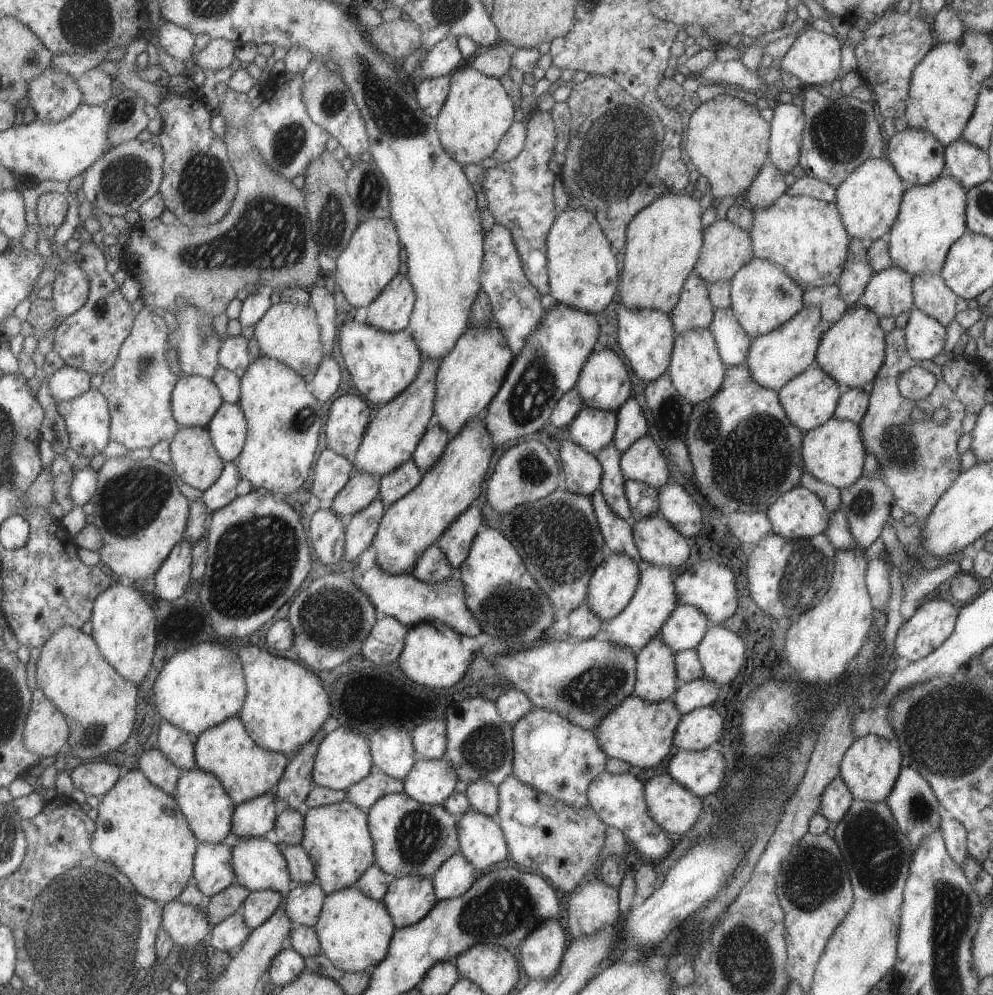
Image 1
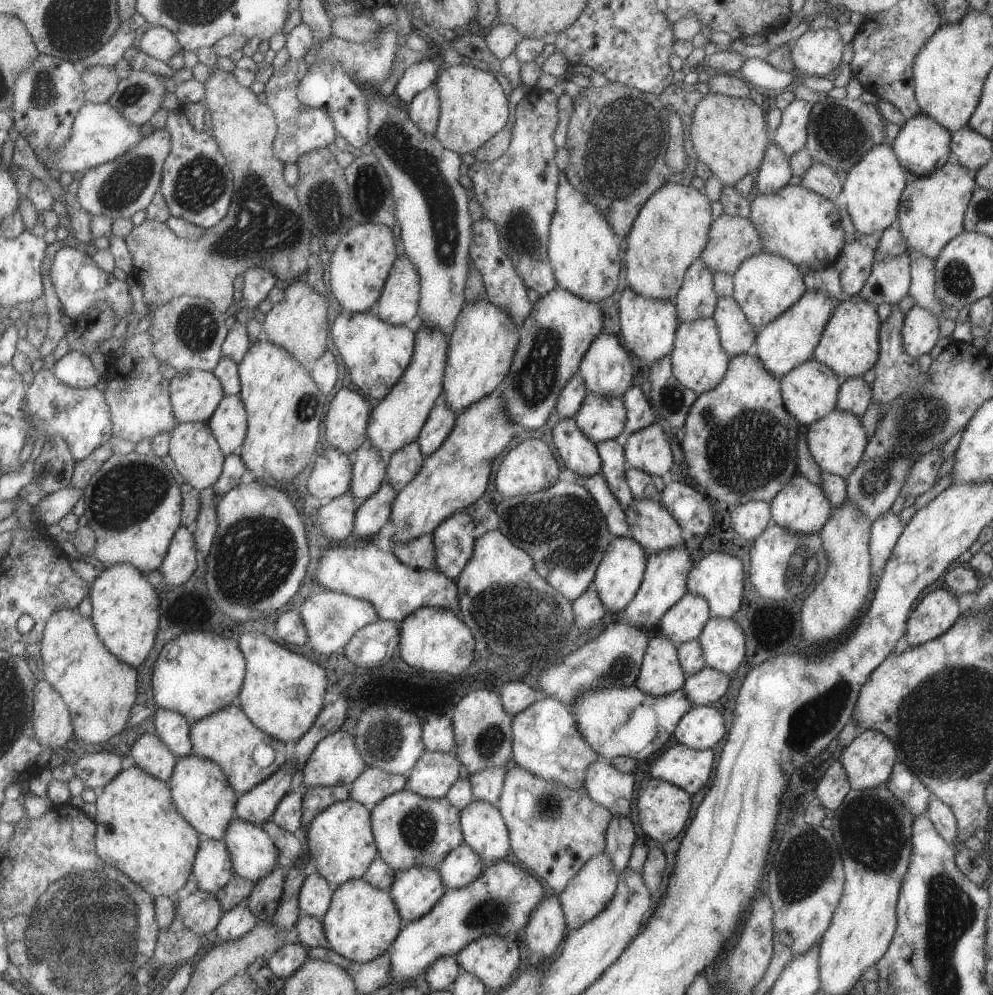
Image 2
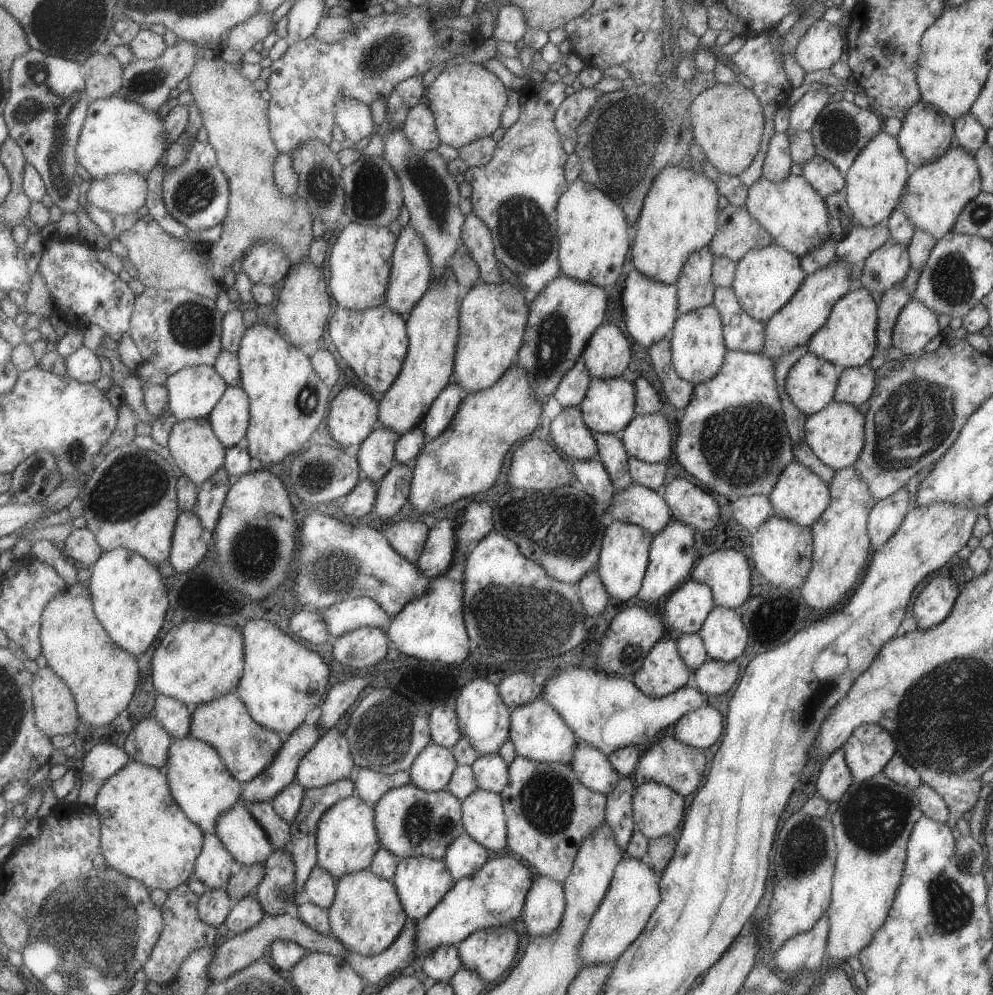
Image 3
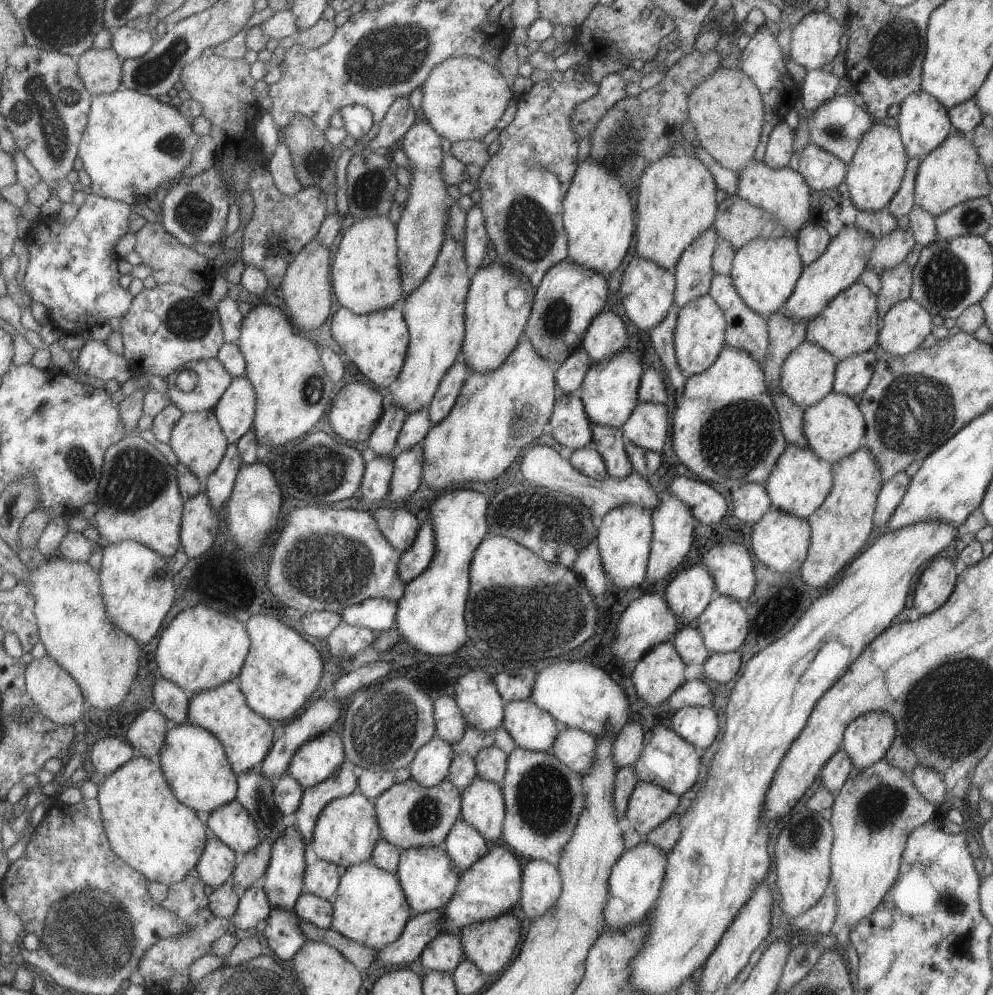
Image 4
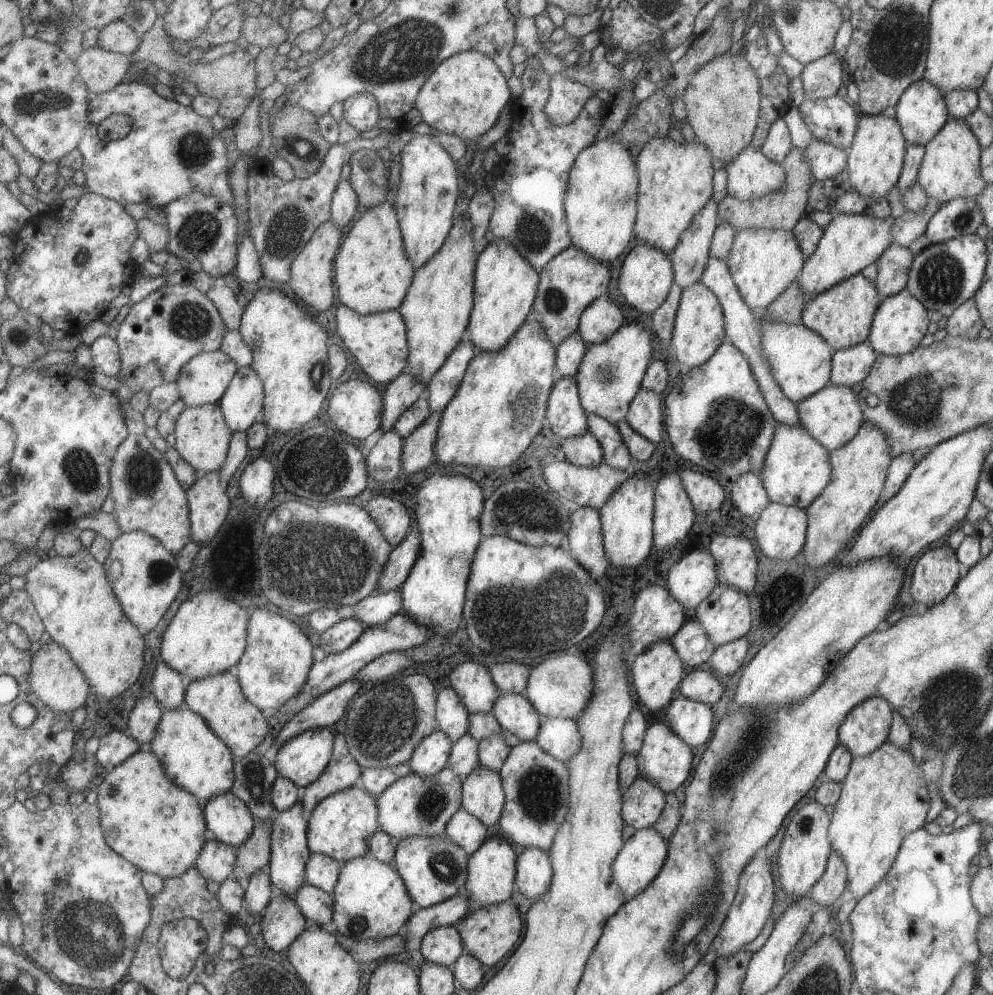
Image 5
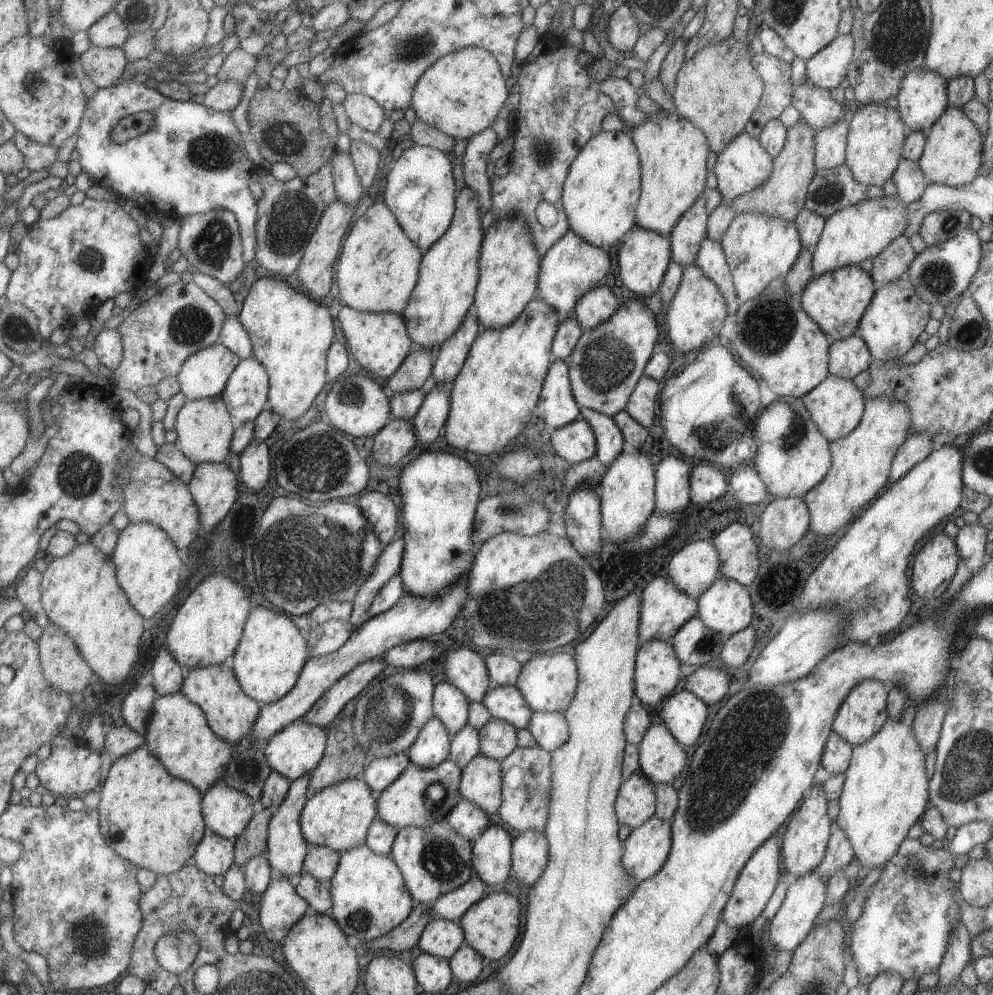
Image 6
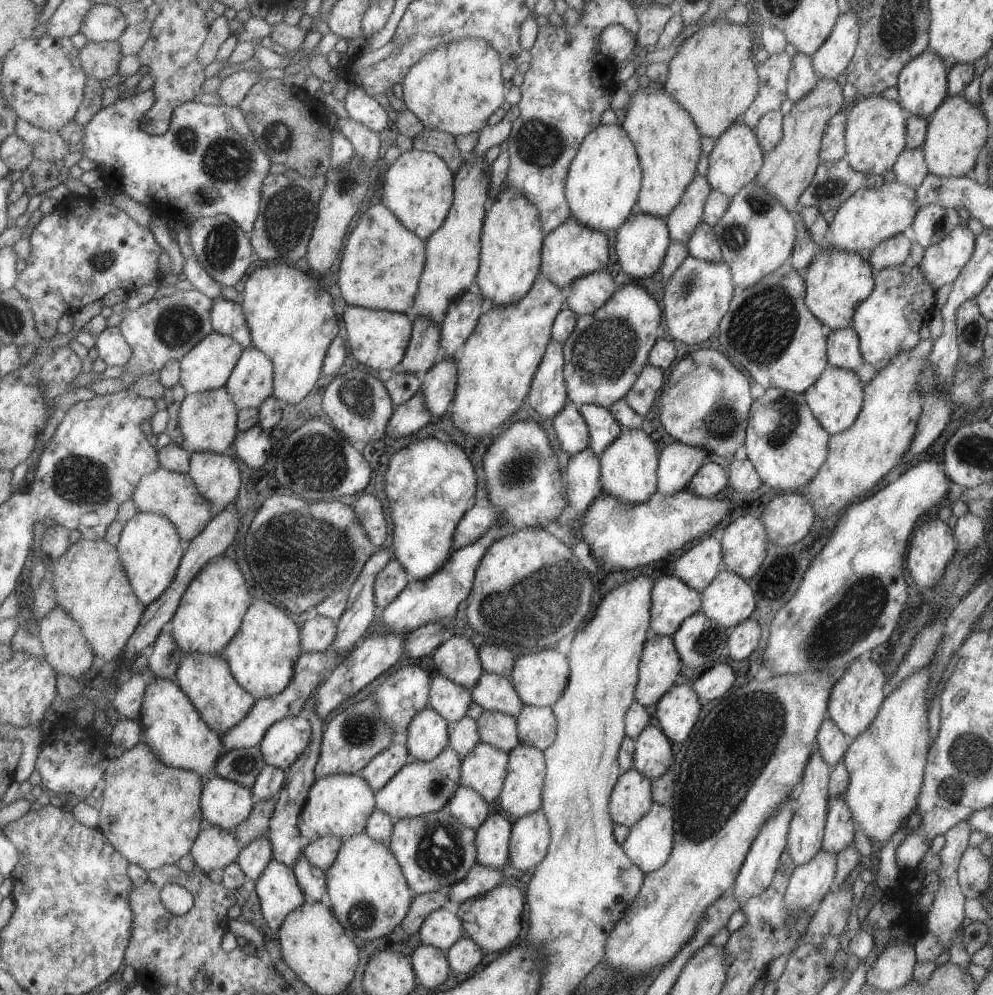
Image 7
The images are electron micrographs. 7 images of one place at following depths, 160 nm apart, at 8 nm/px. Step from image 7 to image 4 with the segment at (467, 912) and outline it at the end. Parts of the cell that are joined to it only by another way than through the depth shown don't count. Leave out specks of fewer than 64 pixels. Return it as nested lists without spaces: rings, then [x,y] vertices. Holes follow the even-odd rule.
[[[504,912],[495,918],[472,922],[461,927],[457,935],[460,938],[465,959],[469,959],[477,968],[486,975],[495,974],[509,964],[509,958],[519,942],[521,932],[520,919],[516,919],[512,912]]]

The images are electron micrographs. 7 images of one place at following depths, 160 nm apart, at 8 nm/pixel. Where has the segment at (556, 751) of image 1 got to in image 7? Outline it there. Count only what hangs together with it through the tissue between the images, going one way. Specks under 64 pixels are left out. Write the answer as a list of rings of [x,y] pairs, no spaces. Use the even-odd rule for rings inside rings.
[[[485,671],[470,690],[470,697],[482,709],[502,712],[513,718],[517,718],[524,705],[507,678]]]

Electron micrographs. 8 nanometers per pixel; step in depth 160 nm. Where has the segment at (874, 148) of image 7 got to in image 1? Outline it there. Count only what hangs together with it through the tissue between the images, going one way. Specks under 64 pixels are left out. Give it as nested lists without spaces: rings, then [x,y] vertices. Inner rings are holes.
[[[884,157],[865,160],[851,172],[839,187],[835,188],[834,204],[837,206],[841,224],[850,240],[869,244],[888,235],[896,220],[905,189],[895,170]]]

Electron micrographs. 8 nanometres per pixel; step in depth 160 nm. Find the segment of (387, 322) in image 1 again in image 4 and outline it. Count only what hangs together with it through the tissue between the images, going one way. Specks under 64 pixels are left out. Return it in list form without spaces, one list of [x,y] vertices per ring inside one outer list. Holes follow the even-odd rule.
[[[417,122],[411,125],[398,143],[408,160],[406,170],[410,174],[408,195],[396,223],[396,257],[404,297],[427,276],[447,236],[448,208],[452,200],[447,195],[447,185],[441,178],[441,160],[445,153],[441,151],[439,137],[428,122]]]

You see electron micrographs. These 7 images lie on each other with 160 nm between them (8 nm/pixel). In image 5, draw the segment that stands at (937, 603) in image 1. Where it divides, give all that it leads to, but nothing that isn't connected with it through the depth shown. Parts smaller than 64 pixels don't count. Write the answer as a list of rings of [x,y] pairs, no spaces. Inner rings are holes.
[[[949,545],[927,550],[915,561],[910,589],[913,601],[930,607],[943,600],[958,581],[959,563]]]

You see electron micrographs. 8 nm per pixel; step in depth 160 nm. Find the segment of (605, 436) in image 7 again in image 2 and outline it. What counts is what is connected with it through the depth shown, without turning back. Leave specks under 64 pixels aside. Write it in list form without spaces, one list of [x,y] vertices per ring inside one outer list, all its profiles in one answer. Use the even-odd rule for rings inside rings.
[[[615,439],[599,442],[595,444],[595,448],[601,462],[600,474],[607,484],[609,492],[613,494],[613,498],[623,509],[627,508],[633,498],[627,487],[627,482],[625,482],[624,473],[627,464],[623,448],[617,444]]]

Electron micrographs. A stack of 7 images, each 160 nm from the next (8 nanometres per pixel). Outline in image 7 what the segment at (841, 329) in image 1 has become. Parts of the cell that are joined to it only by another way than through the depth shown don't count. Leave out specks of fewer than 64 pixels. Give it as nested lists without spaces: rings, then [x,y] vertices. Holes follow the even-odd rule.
[[[823,245],[821,252],[813,258],[802,272],[805,285],[804,303],[809,312],[828,330],[849,327],[855,307],[869,296],[874,287],[873,274],[874,270],[871,265],[863,260],[858,252],[834,249]]]

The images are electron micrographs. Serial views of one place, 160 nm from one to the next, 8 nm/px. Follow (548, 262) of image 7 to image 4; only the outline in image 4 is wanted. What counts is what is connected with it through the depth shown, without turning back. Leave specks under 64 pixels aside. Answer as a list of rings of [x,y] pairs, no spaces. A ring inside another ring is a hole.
[[[565,257],[544,272],[534,289],[532,307],[523,337],[554,368],[581,344],[585,329],[598,312],[607,307],[606,277]]]

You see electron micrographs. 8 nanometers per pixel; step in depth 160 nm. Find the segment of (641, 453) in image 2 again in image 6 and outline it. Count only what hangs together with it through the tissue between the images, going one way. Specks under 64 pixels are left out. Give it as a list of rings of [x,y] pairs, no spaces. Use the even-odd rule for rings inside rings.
[[[641,375],[635,384],[633,392],[629,394],[625,412],[643,428],[650,428],[654,419],[658,416],[655,412],[655,405],[658,404],[659,384],[653,378]]]

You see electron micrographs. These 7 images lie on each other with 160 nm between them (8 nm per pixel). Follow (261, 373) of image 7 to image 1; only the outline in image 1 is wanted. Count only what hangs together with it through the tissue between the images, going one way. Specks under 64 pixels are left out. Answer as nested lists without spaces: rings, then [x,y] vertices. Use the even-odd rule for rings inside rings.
[[[222,402],[206,427],[219,458],[235,462],[246,437],[246,420],[238,403]]]

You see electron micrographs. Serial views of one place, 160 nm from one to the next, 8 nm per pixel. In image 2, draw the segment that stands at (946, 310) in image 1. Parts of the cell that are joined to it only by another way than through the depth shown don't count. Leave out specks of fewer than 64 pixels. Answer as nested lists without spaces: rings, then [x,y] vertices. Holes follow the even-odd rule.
[[[911,252],[908,258],[911,264],[908,296],[912,298],[915,306],[925,308],[927,312],[935,316],[938,322],[939,337],[952,336],[955,322],[945,318],[945,306],[939,302],[939,298],[935,298],[934,262],[919,252]]]

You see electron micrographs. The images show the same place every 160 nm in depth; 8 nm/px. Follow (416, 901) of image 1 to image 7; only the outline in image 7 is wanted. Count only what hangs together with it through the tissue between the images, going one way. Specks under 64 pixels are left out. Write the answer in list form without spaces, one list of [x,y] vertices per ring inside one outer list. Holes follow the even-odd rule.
[[[448,805],[416,817],[394,820],[390,840],[386,845],[401,867],[407,886],[415,894],[447,890],[449,885],[465,878],[476,862],[474,838],[476,831],[451,816]]]

